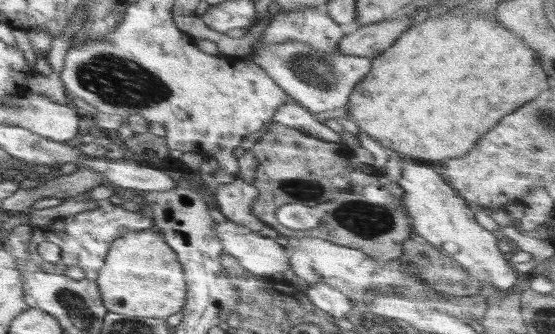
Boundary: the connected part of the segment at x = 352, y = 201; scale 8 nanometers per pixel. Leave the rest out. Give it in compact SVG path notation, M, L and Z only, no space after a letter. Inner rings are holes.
M274 122L267 125L269 131L265 133L250 148L259 161L256 169L254 183L252 184L260 192L252 202L252 213L261 222L280 232L281 235L295 238L315 237L332 242L339 246L360 250L380 264L387 264L394 258L402 255L402 242L413 234L411 219L406 216L407 210L400 205L404 190L397 182L385 176L381 168L361 164L351 156L352 150L345 148L343 143L335 143L309 135L301 129L293 128ZM302 202L311 208L317 208L319 212L325 212L321 216L323 230L293 230L289 229L276 219L276 210L284 204Z

